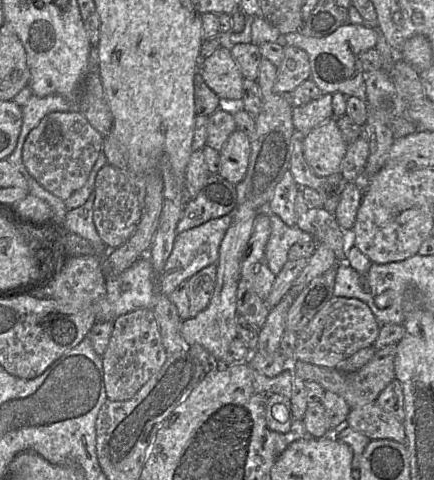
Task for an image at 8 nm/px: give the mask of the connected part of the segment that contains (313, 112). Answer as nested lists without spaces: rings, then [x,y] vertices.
[[[327,93],[307,104],[293,106],[292,109],[292,123],[300,136],[331,118],[334,118],[332,95]]]

